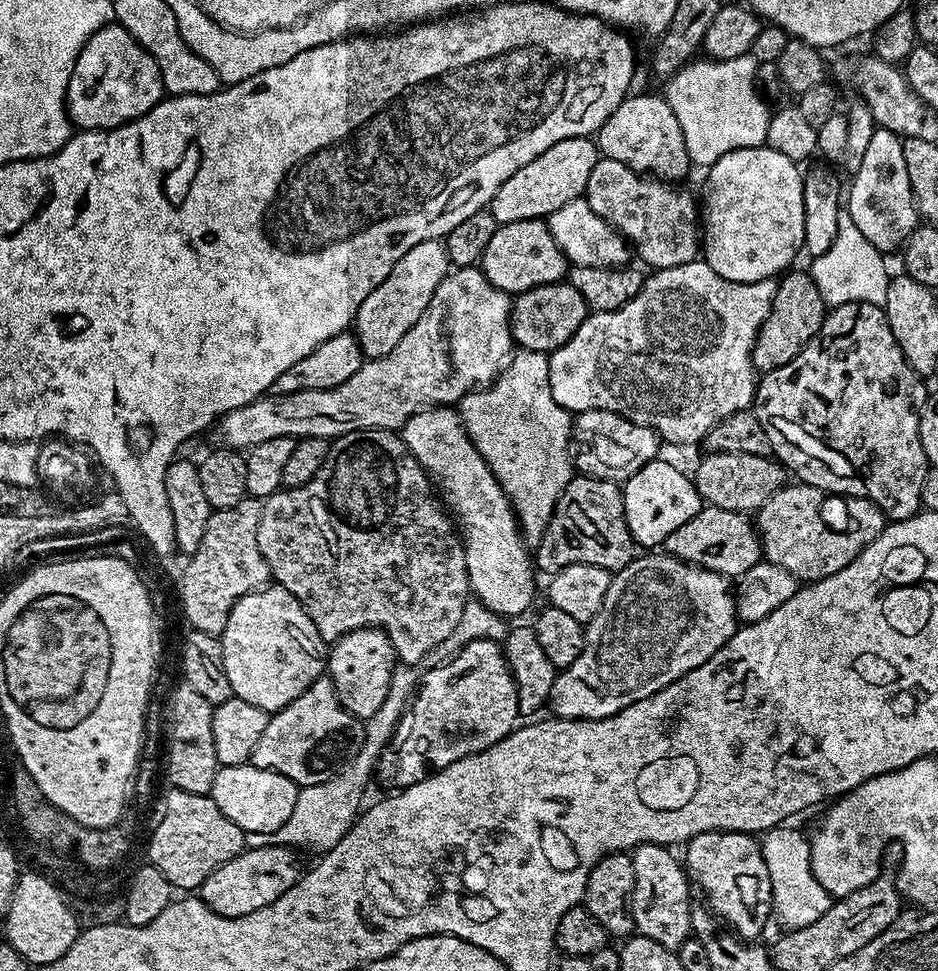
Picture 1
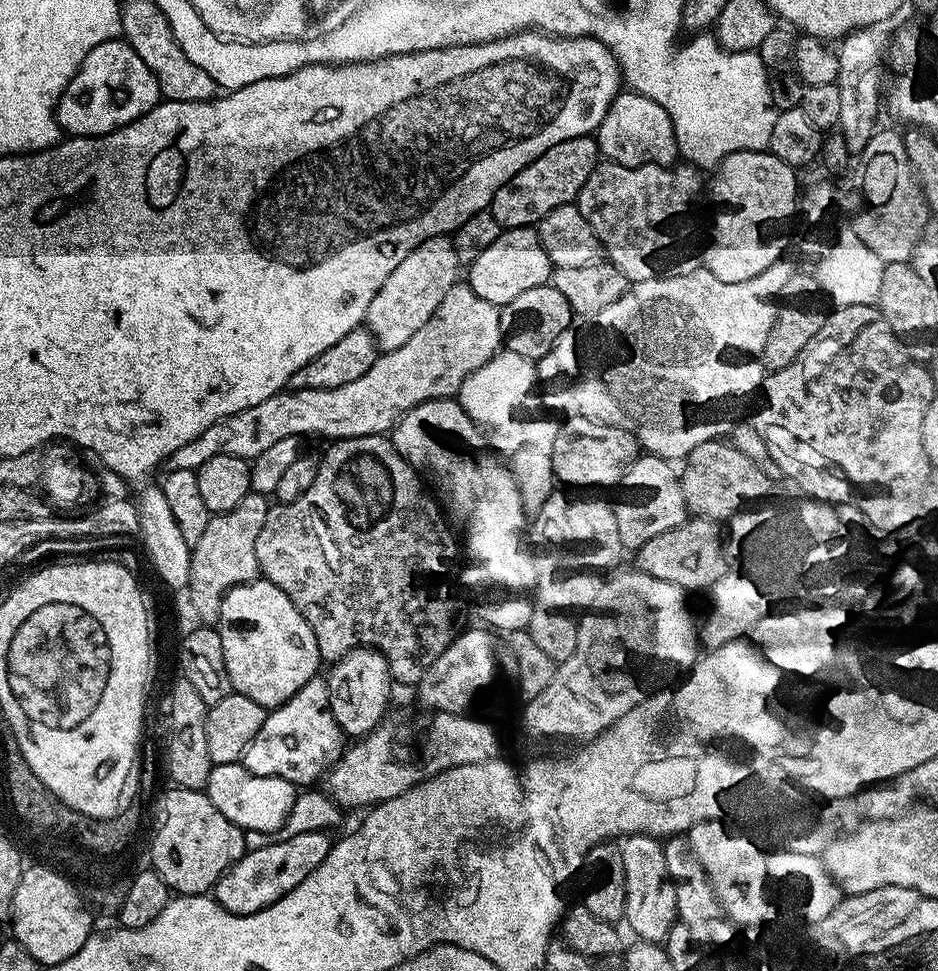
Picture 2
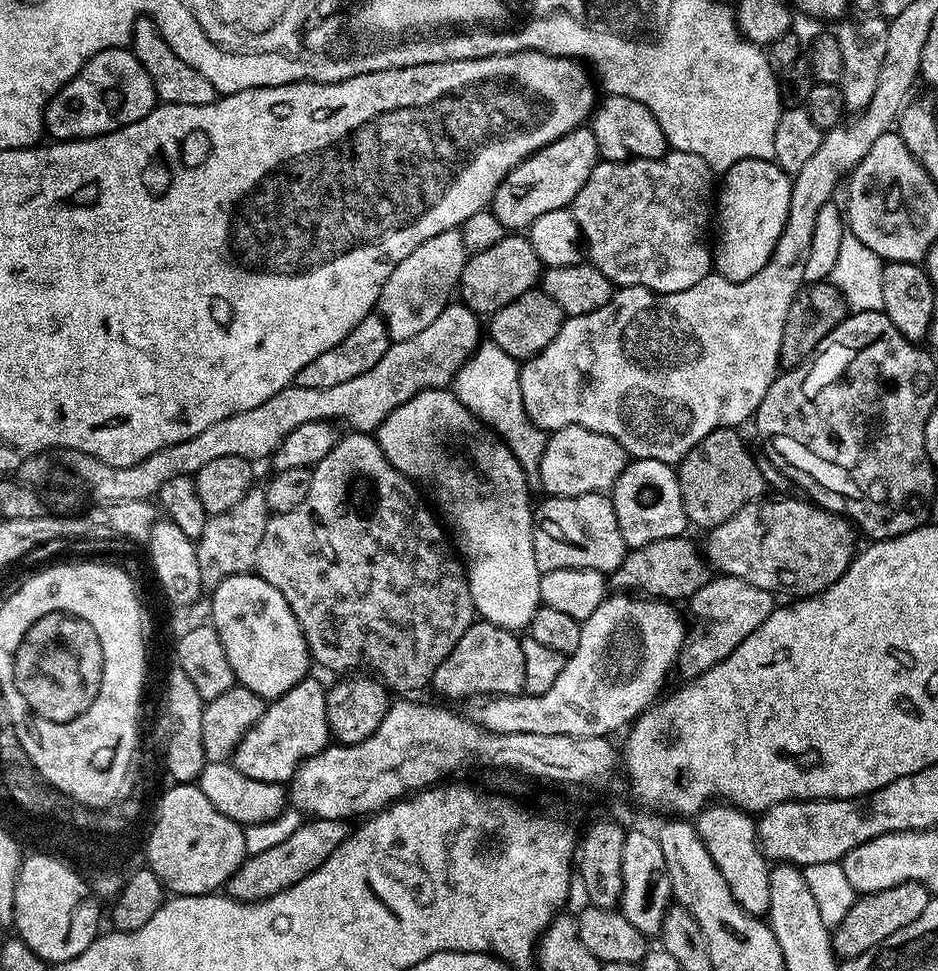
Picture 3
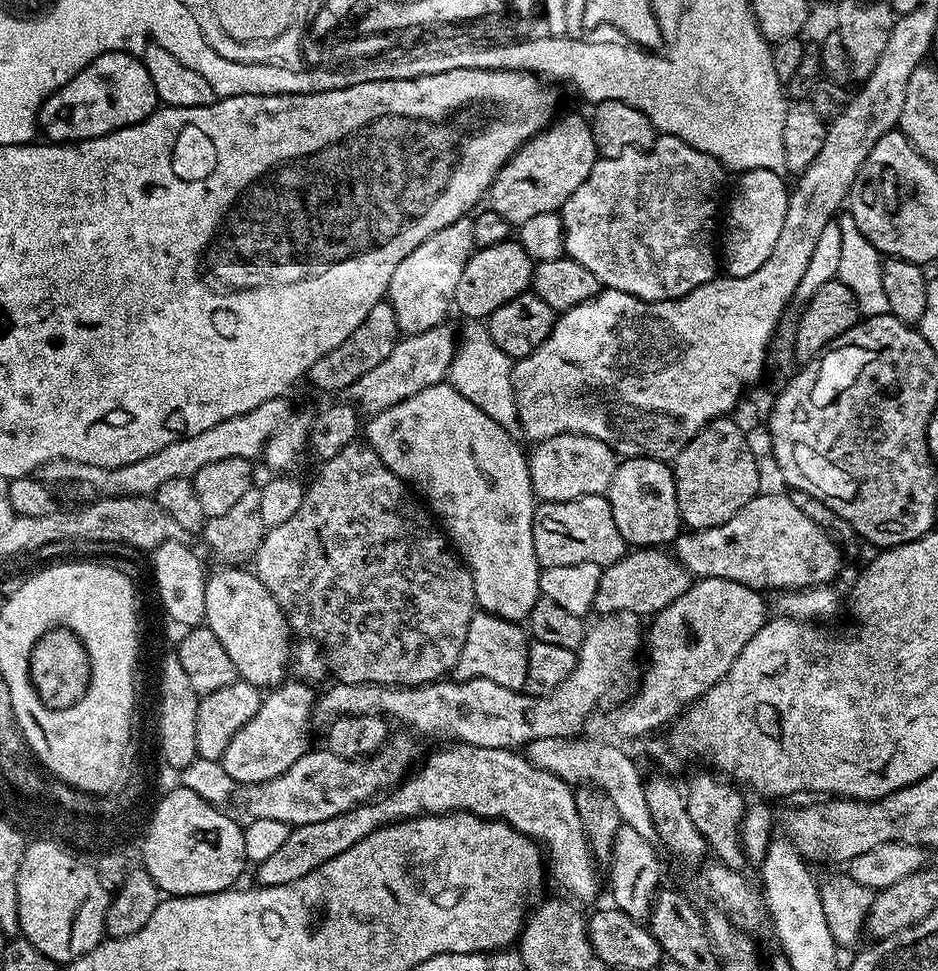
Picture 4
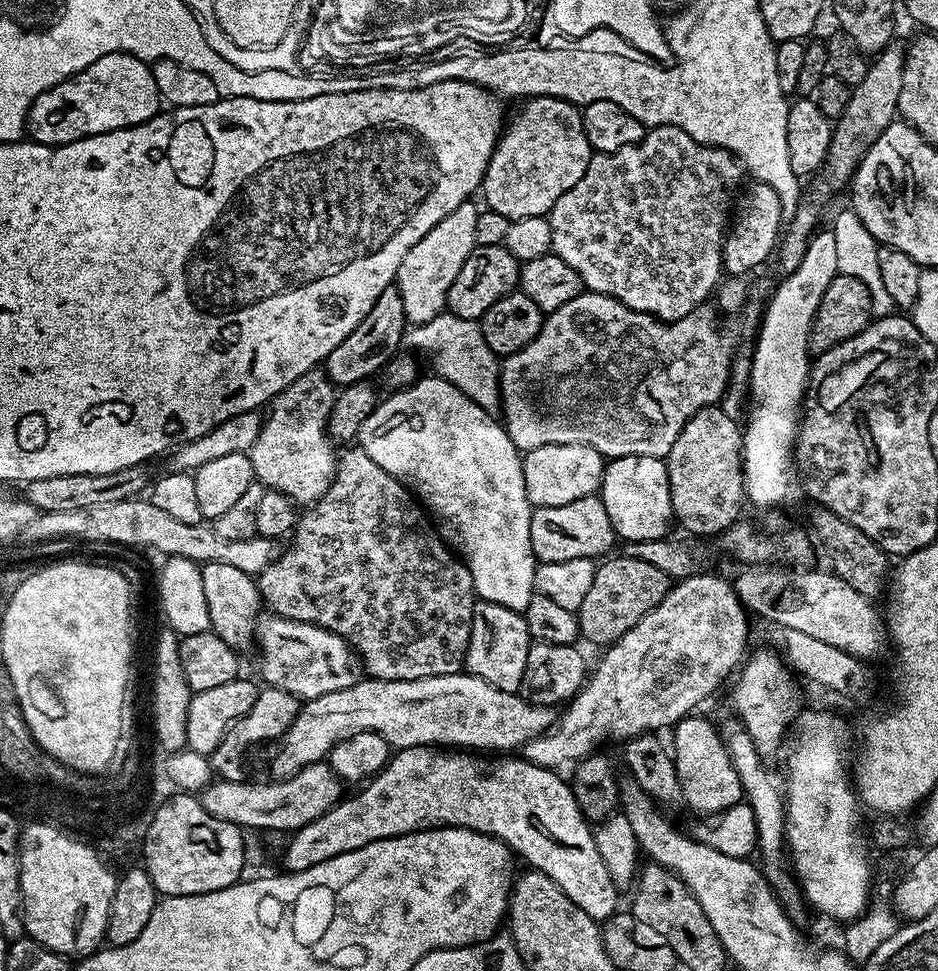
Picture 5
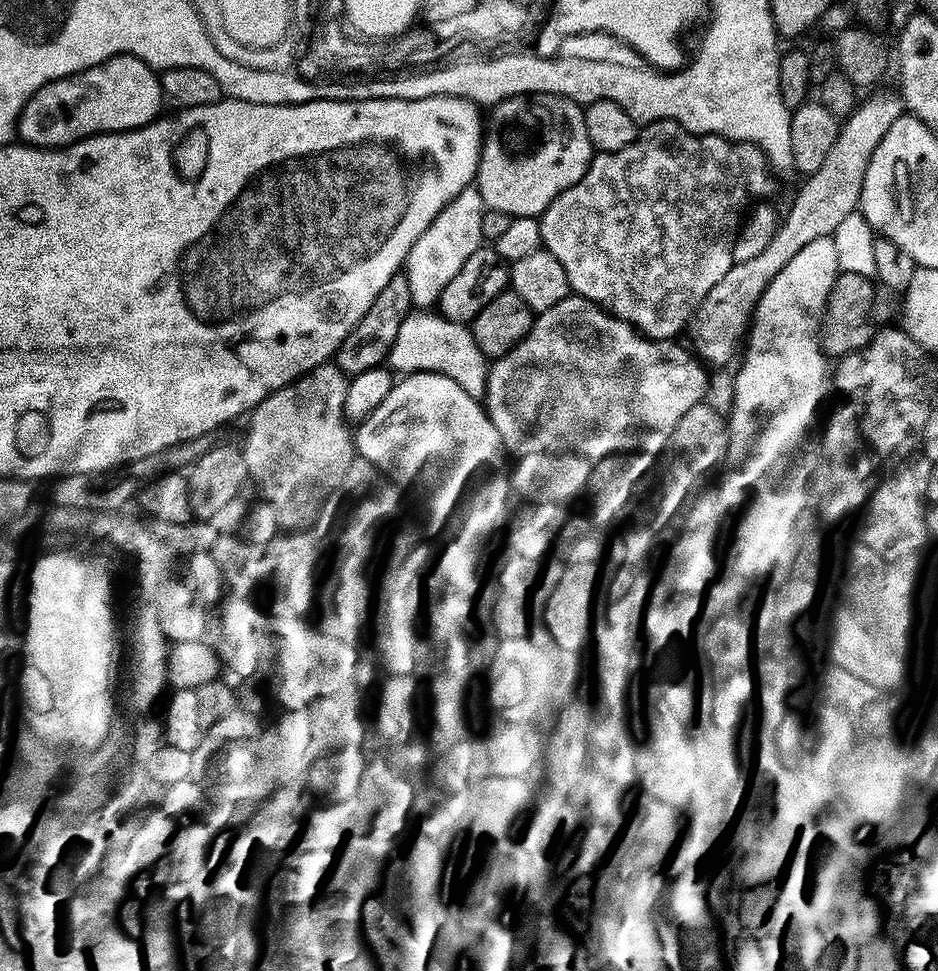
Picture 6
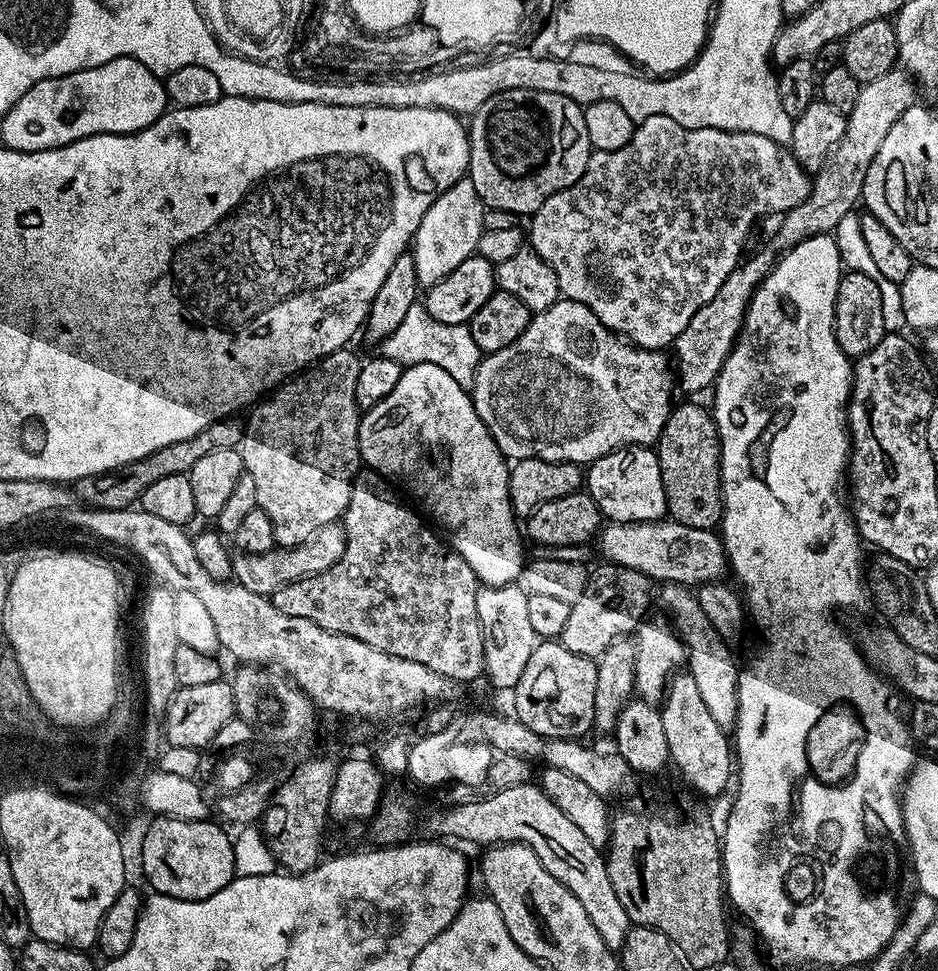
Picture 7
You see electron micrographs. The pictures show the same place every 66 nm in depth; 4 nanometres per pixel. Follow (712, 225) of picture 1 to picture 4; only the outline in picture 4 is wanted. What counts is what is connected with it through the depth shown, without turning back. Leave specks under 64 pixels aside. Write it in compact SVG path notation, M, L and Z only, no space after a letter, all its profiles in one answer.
M755 168L749 172L739 173L736 193L726 204L726 215L722 220L722 268L729 276L745 276L754 274L766 258L770 258L770 250L774 250L774 242L778 242L778 234L782 234L782 221L786 219L789 185L784 185L785 177L774 170Z

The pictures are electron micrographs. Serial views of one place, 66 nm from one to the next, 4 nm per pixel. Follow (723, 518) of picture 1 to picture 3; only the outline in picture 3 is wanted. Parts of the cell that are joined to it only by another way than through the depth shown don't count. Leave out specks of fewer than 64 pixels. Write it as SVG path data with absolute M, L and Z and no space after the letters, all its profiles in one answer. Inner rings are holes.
M687 535L674 538L662 538L658 542L650 542L641 548L631 549L625 555L622 566L610 573L610 584L616 590L639 589L649 598L659 598L669 602L677 602L683 598L691 598L700 587L710 579L710 565L705 553L688 540ZM709 572L709 573L708 573ZM640 587L640 588L636 588Z

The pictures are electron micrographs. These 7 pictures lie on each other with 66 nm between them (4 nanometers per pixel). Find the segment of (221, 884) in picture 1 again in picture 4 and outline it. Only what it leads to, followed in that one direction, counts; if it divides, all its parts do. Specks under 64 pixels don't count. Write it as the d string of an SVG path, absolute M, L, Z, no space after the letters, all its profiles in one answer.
M459 742L430 753L424 765L418 768L404 776L391 790L337 817L293 827L285 844L271 849L265 855L268 857L257 866L255 883L269 888L298 882L298 878L306 878L306 874L338 858L338 854L346 854L350 846L362 842L362 838L385 824L397 824L400 820L425 814L472 812L485 820L503 820L515 832L539 842L546 853L547 871L548 868L552 871L553 878L569 892L565 893L573 901L595 898L600 888L600 880L596 877L598 864L578 818L573 785L532 765L528 757L519 751Z

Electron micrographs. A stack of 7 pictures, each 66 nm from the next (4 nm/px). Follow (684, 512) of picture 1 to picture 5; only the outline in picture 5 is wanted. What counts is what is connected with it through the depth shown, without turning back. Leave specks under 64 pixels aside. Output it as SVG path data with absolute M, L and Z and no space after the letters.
M618 456L609 459L604 465L598 495L621 541L663 540L669 535L668 527L673 527L668 466L659 456Z

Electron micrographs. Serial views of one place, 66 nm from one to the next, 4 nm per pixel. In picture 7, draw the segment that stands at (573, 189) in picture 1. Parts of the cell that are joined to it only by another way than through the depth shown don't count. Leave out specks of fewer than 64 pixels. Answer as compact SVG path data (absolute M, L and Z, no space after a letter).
M500 89L498 94L486 98L486 102L477 104L467 129L470 146L467 179L474 182L474 190L478 190L488 208L510 210L520 218L537 212L546 198L555 192L574 186L574 182L582 178L594 151L590 138L586 138L586 122L581 105L562 94L542 90Z

